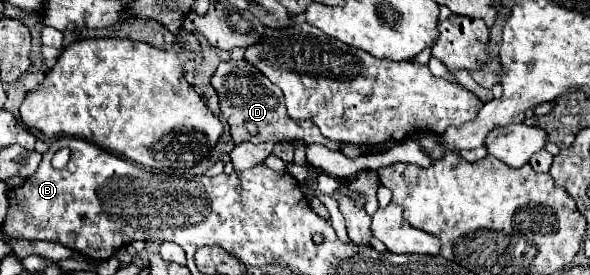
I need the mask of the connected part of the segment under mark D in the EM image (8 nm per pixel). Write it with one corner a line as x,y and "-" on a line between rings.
240,58
240,60
220,62
216,74
212,76
212,86
216,88
216,92
220,96
222,116
226,118
226,122
230,126
232,140
236,144
240,144
240,142
260,144
260,142
266,142
266,140
270,140
270,142
304,140
306,144
322,144
330,150
340,150
340,144
326,140
318,132
318,126
314,122
292,120
286,112
282,90
278,86
274,86
272,82
268,82
266,76
262,76
254,66
246,64
246,60

